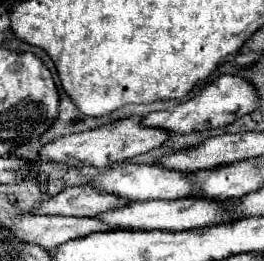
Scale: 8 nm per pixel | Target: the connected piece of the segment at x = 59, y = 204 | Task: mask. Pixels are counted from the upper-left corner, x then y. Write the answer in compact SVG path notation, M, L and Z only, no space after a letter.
M68 187L50 199L38 201L30 213L32 215L70 215L70 217L90 217L98 215L98 211L106 211L110 207L122 207L126 203L118 203L112 195L98 195L98 191L90 191L90 187Z

